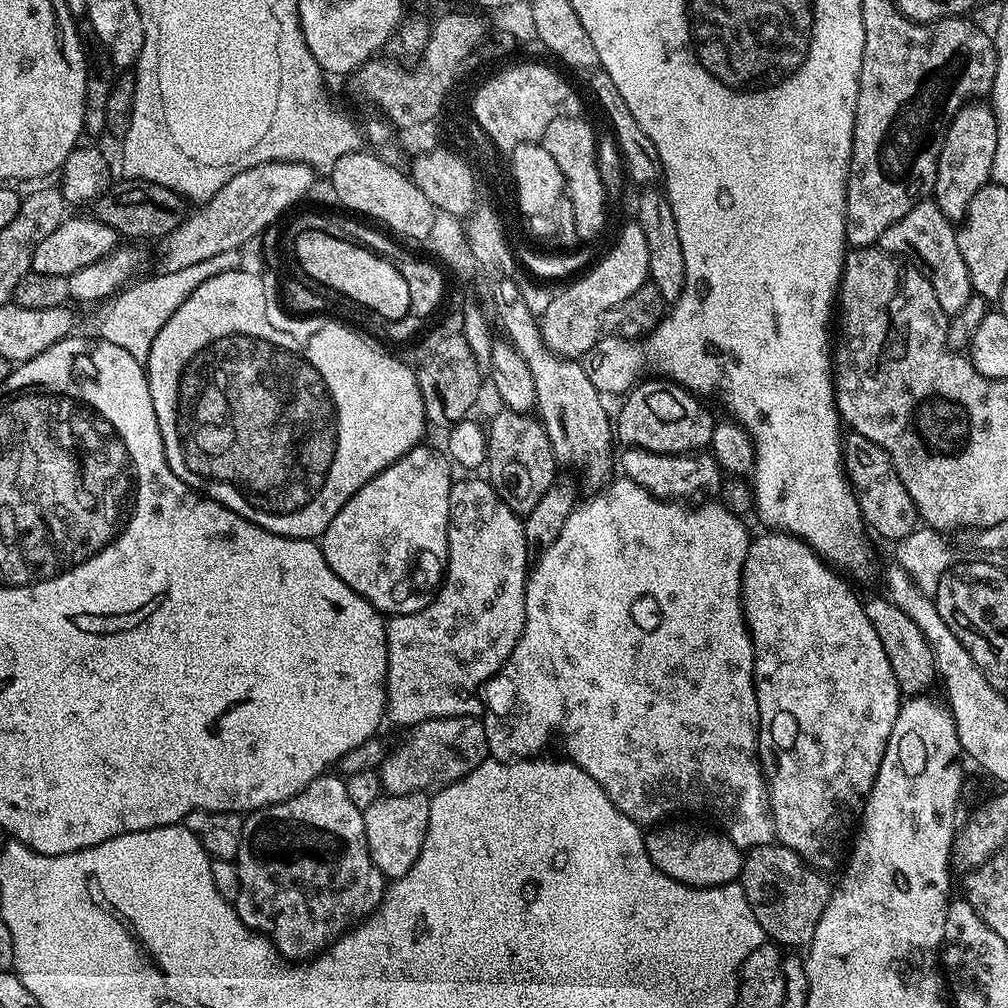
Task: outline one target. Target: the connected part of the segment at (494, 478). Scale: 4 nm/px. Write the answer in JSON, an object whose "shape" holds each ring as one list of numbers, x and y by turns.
{"shape":[[509,408,487,421,488,459,486,461,486,479,494,486,497,494,504,499,506,506,517,514,526,514,538,506,542,494,558,478,558,461,550,446,550,438,544,425,535,415,527,412,515,412]]}

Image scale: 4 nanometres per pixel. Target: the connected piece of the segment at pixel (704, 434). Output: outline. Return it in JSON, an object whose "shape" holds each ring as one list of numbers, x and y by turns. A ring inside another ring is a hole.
{"shape":[[667,378,652,379,656,380,641,379,623,397,624,405,621,406,620,413,615,413,614,416,615,439,619,443,621,440,621,445,630,448,641,448,671,456,707,449,718,426,717,421,712,421,711,414,687,388]]}

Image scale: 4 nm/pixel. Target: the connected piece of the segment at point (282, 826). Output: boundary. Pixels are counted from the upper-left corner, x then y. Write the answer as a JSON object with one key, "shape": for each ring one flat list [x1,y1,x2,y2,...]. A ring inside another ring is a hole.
{"shape":[[325,774,314,778,314,782,310,782,310,786,306,786,298,794,277,804,256,808,253,812,247,813,244,816,244,825,242,826,242,846,238,846,238,854,234,863,238,872,238,880,241,882,241,889,238,890,238,896,234,903,238,918,242,918,242,922,250,931,267,936,276,951,289,962,307,962,313,956,320,955,324,949,331,948,335,940,343,936,349,928,367,920,380,907,386,891,386,878,380,873,378,866,374,866,374,862,370,858,363,811,358,806,354,806,350,794,346,794,345,781,336,774]]}

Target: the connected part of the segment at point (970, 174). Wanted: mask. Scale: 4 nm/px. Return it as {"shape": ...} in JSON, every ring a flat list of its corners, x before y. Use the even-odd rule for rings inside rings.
{"shape":[[973,102,958,110,946,130,936,167,934,199,938,210,942,210,948,220,963,221,966,210,970,210,974,194,978,194,978,190,982,190,982,186,992,180,994,146,998,146,998,126,991,107,984,102]]}

